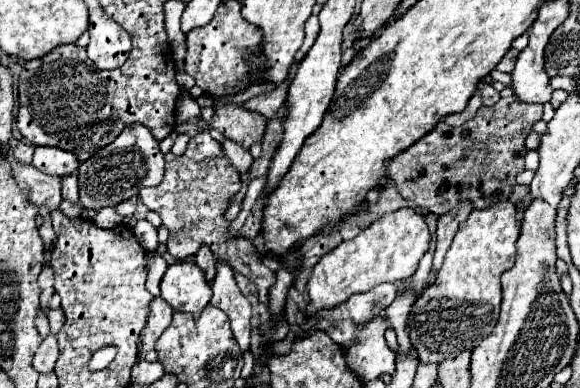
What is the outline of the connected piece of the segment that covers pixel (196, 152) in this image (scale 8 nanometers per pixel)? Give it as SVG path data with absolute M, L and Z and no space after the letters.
M201 131L195 137L189 139L187 149L183 155L173 155L171 151L165 155L165 177L157 187L143 187L139 191L139 197L143 205L151 211L157 211L163 225L171 231L167 241L167 253L175 259L185 259L189 255L195 255L199 251L199 245L209 245L211 251L219 257L219 253L227 253L227 261L231 261L233 269L249 277L261 295L261 303L267 305L269 301L269 287L275 283L273 271L269 271L261 259L259 253L247 253L245 245L239 245L235 237L227 241L227 221L223 219L223 213L227 211L227 201L241 189L241 179L231 165L225 161L217 161L215 165L205 167L203 161L213 159L221 155L219 143L211 139L209 131Z

